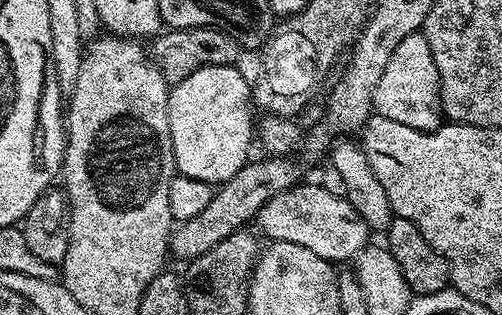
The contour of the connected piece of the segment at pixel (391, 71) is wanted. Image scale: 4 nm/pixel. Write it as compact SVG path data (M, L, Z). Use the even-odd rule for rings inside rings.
M422 31L409 34L409 38L393 50L393 58L389 58L381 82L377 82L373 102L378 115L393 118L393 122L401 122L401 126L413 126L413 130L432 132L444 123L437 62L433 62L433 50L429 50L429 42L425 42Z

